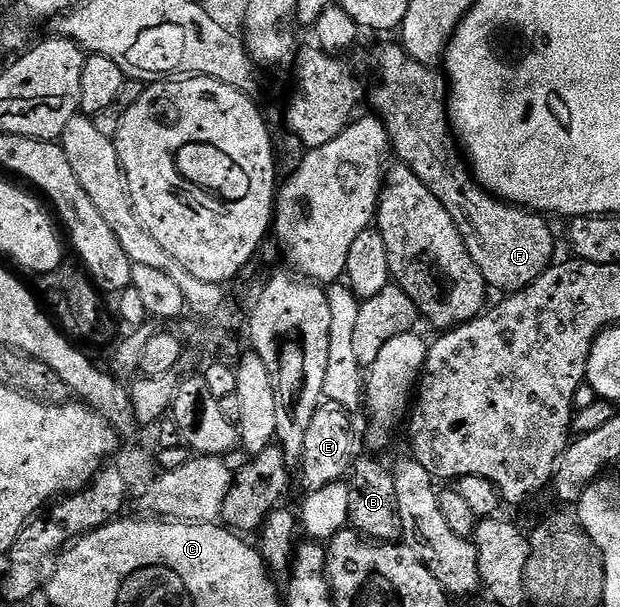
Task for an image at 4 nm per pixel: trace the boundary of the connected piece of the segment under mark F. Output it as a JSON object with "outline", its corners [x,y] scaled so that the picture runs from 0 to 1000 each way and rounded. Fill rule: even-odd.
{"outline":[[[647,71],[616,72],[603,86],[603,133],[594,138],[594,171],[597,165],[598,175],[605,178],[598,180],[629,222],[634,255],[642,255],[640,262],[656,270],[665,287],[671,287],[671,293],[677,293],[677,300],[684,300],[684,306],[690,306],[690,313],[703,320],[710,339],[716,339],[716,346],[729,353],[729,366],[735,366],[748,392],[748,405],[755,405],[761,432],[774,438],[774,451],[781,451],[785,470],[792,476],[811,474],[811,483],[816,484],[837,481],[865,465],[865,458],[871,458],[871,451],[877,451],[895,433],[897,390],[890,386],[879,354],[837,343],[832,336],[818,336],[802,323],[790,321],[753,278],[750,283],[744,277],[747,259],[729,229],[729,206],[723,196],[723,138],[700,117],[695,107],[671,102],[671,96],[660,92]]]}

